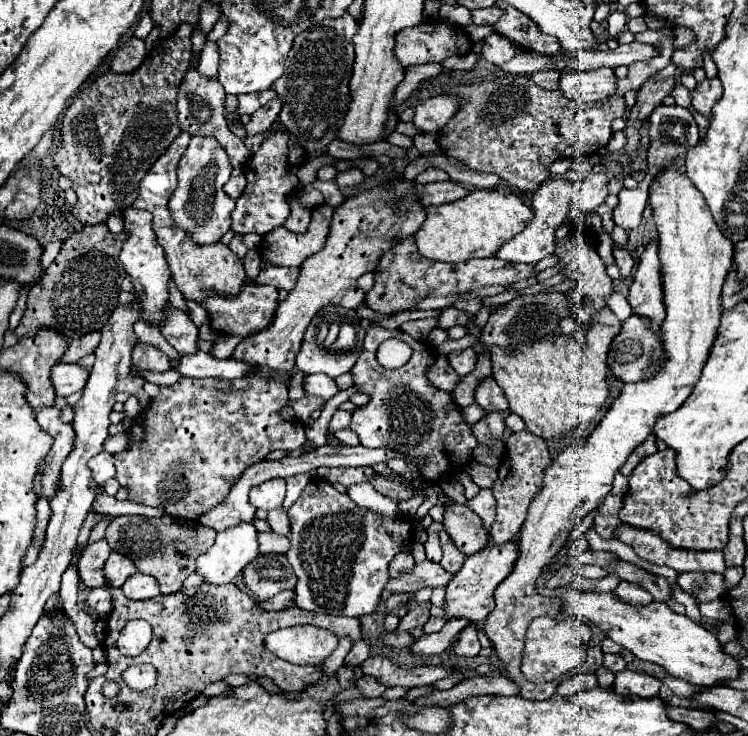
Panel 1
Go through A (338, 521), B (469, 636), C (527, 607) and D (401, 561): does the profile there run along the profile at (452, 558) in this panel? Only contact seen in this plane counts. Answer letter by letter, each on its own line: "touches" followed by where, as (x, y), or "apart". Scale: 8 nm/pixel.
A: apart
B: apart
C: apart
D: apart

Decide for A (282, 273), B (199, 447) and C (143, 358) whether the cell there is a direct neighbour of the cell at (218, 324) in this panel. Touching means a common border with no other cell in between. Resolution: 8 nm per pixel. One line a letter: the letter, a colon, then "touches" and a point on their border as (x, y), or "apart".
A: touches (266, 284)
B: touches (272, 319)
C: apart

